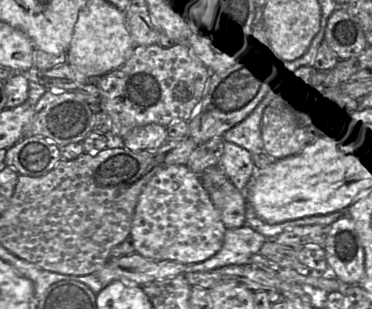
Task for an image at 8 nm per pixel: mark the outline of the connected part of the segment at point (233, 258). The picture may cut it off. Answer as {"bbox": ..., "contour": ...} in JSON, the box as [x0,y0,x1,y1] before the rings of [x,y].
{"bbox":[186,224,266,273],"contour":[[[247,224],[226,228],[221,249],[205,261],[187,264],[186,273],[210,271],[226,265],[249,264],[250,257],[259,252],[266,239]]]}

